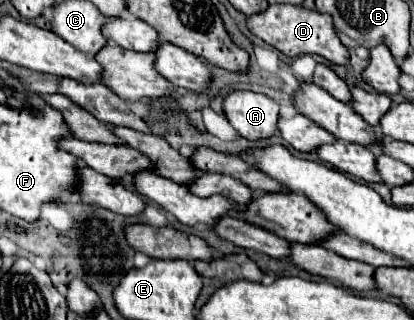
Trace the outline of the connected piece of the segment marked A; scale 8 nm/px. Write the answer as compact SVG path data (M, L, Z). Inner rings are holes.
M230 91L222 107L230 125L246 139L270 137L276 131L280 105L262 93Z

